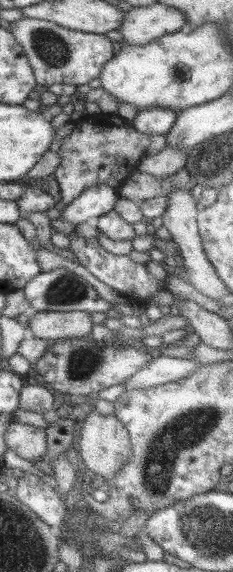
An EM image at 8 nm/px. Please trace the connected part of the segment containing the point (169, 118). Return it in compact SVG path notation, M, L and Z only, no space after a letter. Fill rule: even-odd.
M165 107L150 108L138 111L132 122L140 133L165 136L175 126L178 113Z

